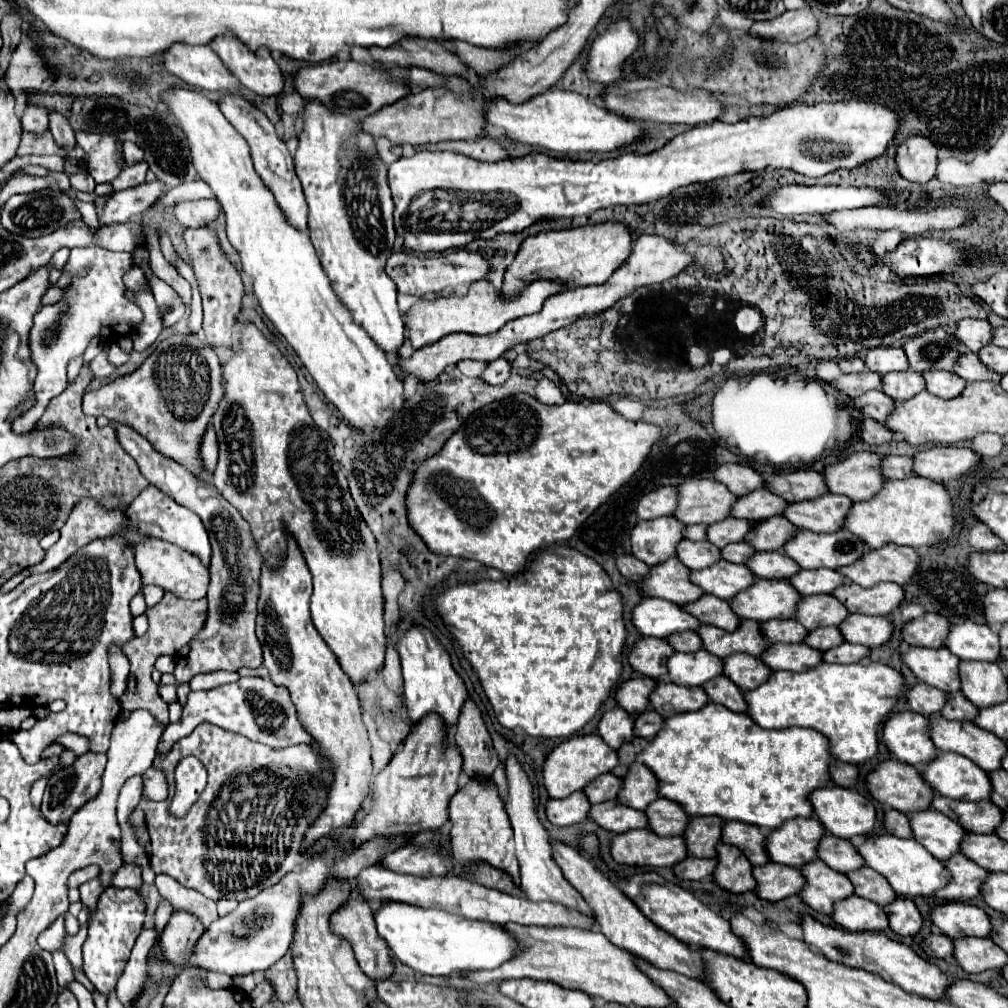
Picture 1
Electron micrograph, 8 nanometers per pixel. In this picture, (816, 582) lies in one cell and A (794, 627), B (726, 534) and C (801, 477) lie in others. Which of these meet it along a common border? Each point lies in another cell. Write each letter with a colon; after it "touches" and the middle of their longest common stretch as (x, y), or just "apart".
A: apart
B: apart
C: apart

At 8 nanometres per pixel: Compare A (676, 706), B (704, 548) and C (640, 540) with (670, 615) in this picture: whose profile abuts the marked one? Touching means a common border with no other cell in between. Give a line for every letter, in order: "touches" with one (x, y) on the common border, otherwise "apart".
A: apart
B: apart
C: apart

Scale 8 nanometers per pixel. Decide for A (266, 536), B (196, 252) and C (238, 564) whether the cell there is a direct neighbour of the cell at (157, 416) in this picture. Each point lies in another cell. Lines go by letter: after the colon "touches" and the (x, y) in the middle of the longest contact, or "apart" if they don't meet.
A: touches (220, 395)
B: touches (207, 342)
C: touches (158, 449)

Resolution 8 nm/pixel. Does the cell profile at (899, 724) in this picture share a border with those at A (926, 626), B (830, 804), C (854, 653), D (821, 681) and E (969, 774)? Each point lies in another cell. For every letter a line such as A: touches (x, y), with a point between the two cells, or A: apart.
A: apart
B: apart
C: apart
D: touches (884, 722)
E: touches (931, 760)

